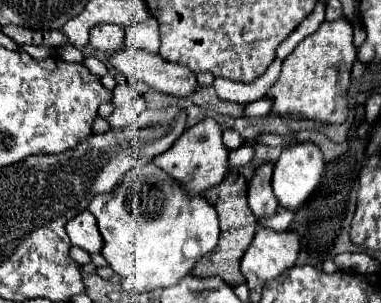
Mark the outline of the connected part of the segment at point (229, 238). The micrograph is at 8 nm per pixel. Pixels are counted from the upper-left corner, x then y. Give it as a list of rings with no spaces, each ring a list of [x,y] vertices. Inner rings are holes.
[[[231,171],[231,173],[223,179],[221,185],[217,185],[215,189],[209,189],[209,191],[205,193],[209,201],[217,201],[217,203],[215,203],[215,209],[217,209],[219,223],[221,223],[221,237],[219,237],[217,247],[215,247],[211,253],[203,255],[203,257],[197,261],[195,269],[191,271],[193,275],[197,275],[197,277],[219,275],[219,277],[221,277],[223,281],[227,281],[229,285],[241,285],[241,283],[245,283],[245,277],[241,275],[239,265],[241,265],[243,253],[247,251],[247,247],[249,247],[253,240],[257,227],[259,227],[256,217],[253,217],[251,209],[249,209],[249,205],[247,205],[247,195],[245,195],[245,193],[247,193],[247,179],[245,179],[241,173],[235,173],[235,171]]]

